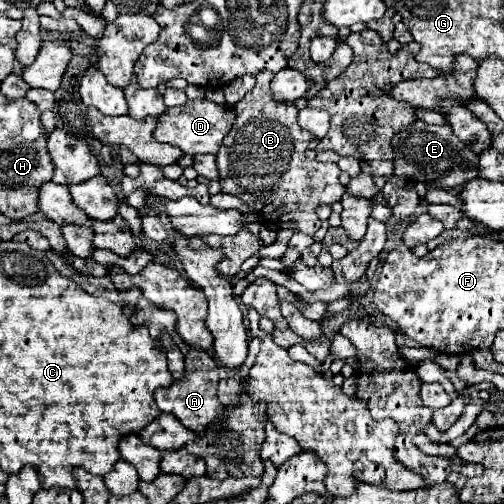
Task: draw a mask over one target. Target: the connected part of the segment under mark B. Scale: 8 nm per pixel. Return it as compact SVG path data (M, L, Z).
M272 72L256 74L256 86L234 106L226 104L226 110L236 112L236 118L216 154L220 172L218 182L222 184L224 194L234 194L242 202L266 202L260 216L268 224L274 224L276 228L294 226L294 232L314 234L322 224L316 216L316 208L340 202L346 188L338 180L340 168L336 162L322 164L306 160L304 152L314 136L296 124L298 110L294 104L280 104L272 98L272 76Z

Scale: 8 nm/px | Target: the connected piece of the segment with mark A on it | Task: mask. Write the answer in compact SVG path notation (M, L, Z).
M192 348L184 356L184 378L176 380L168 388L158 388L154 392L154 400L162 412L174 414L184 426L188 426L192 432L200 434L206 424L220 418L224 412L224 406L216 400L216 384L220 380L220 364L212 358L212 354Z

